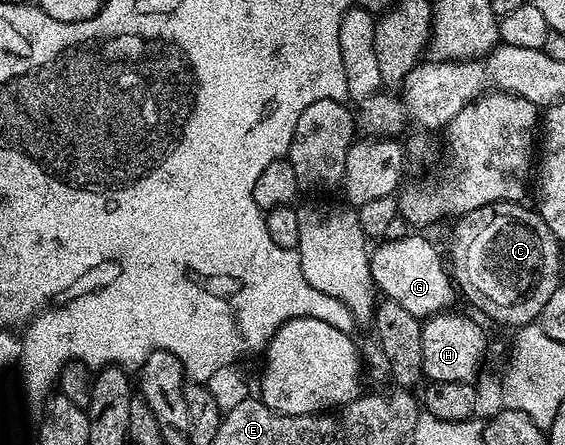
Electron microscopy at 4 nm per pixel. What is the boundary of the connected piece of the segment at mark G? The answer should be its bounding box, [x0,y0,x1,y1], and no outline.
[369,233,455,317]

